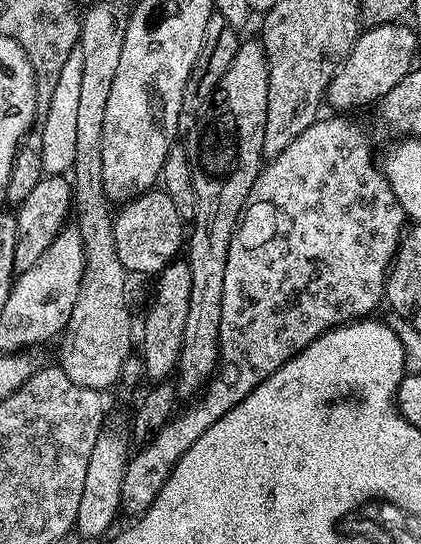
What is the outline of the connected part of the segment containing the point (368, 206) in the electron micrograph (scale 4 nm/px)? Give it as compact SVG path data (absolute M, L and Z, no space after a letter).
M320 117L309 128L305 128L305 132L301 132L301 136L297 136L297 140L293 140L293 144L285 147L277 157L270 159L260 169L259 175L247 196L247 205L244 206L242 214L239 215L239 225L235 227L235 235L231 241L229 285L225 288L221 300L219 363L216 364L215 370L208 378L206 386L184 405L188 406L184 410L182 407L178 413L171 417L163 425L161 432L157 432L153 441L142 443L138 447L139 451L136 454L134 451L128 457L125 480L121 480L121 510L124 515L138 516L145 513L153 504L153 500L157 500L157 492L161 492L161 488L165 488L165 480L169 480L169 476L181 460L181 456L185 456L185 452L189 452L189 448L193 448L193 444L197 444L197 440L201 440L201 436L205 436L205 432L209 428L213 428L213 424L217 424L217 420L221 416L225 416L225 412L229 412L229 408L241 404L241 400L245 400L245 396L249 396L249 392L253 392L253 388L257 388L257 384L261 384L261 380L273 376L273 372L277 372L277 368L281 368L293 356L300 354L306 346L313 344L313 340L320 338L332 326L343 326L346 322L362 320L372 313L371 309L378 302L384 301L387 272L391 269L391 260L399 246L399 239L403 237L405 215L397 196L393 196L393 188L389 188L387 177L383 175L376 159L375 162L371 159L371 146L367 143L366 132L357 123L346 122L343 119L346 117L331 117L335 118Z

